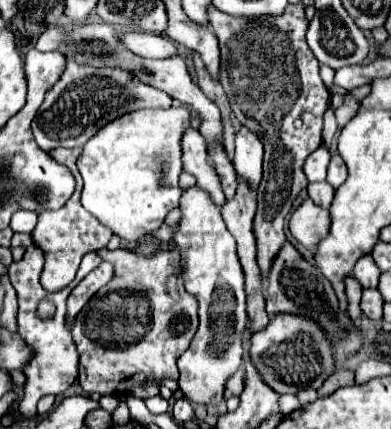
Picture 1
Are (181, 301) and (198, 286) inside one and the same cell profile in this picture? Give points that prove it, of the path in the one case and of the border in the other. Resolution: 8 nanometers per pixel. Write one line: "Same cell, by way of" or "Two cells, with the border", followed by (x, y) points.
Two cells, with the border (179, 252), (186, 291), (194, 295), (195, 300), (198, 302), (199, 325), (192, 340)

